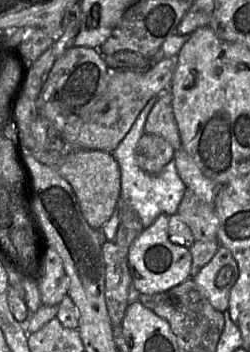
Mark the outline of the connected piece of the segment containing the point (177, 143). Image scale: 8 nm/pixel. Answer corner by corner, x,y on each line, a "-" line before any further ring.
162,91
157,97
157,101
146,120
144,126
145,133
155,134
163,137
171,144
174,150
183,148
172,109
171,91

